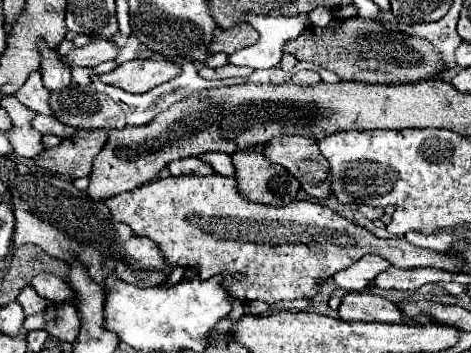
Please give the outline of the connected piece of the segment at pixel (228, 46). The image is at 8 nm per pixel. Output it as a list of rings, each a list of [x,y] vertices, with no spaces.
[[[237,23],[229,29],[219,29],[217,27],[217,33],[213,35],[213,41],[209,45],[209,49],[213,53],[221,51],[221,53],[235,53],[243,47],[249,47],[249,45],[255,45],[259,41],[259,33],[249,25],[249,23]]]

